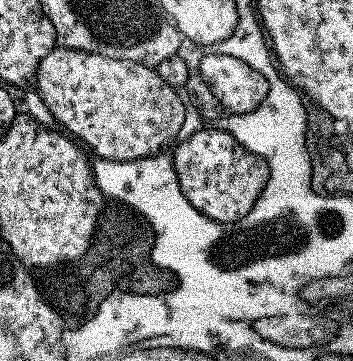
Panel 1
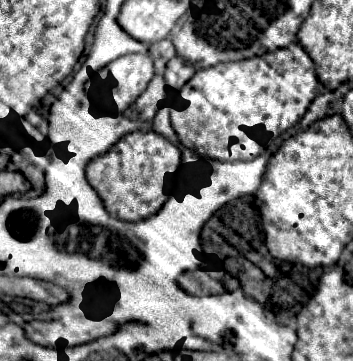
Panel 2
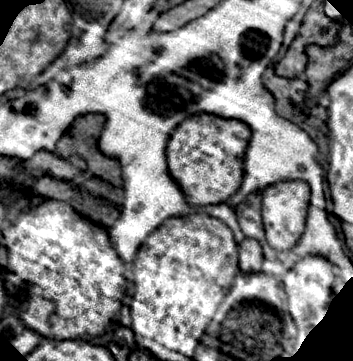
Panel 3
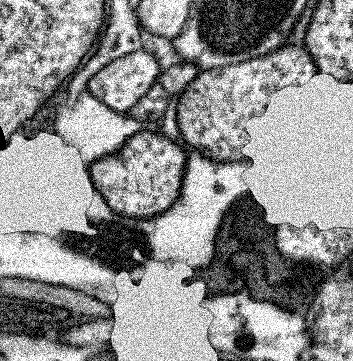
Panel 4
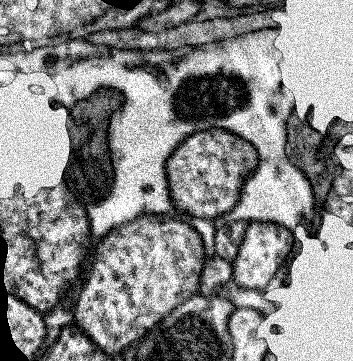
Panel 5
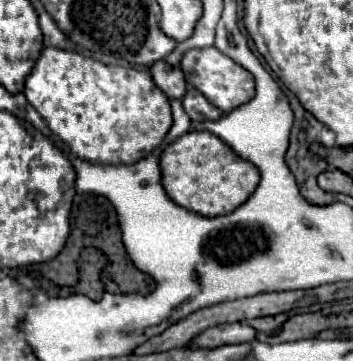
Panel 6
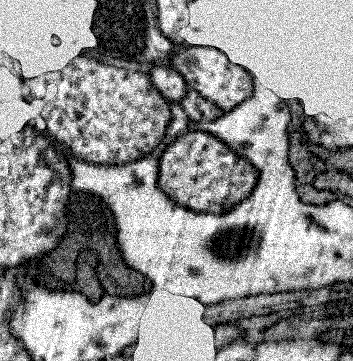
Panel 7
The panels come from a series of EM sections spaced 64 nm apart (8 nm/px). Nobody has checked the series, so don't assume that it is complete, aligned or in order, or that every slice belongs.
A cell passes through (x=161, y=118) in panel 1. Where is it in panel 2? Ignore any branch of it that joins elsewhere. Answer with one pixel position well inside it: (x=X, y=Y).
(x=232, y=112)

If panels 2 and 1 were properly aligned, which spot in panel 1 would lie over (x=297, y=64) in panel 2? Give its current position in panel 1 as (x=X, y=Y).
(x=55, y=64)

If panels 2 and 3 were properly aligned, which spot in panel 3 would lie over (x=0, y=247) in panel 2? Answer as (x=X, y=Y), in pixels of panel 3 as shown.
(x=255, y=9)

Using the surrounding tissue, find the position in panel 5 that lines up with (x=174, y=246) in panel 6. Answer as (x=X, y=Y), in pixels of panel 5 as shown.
(x=149, y=121)

